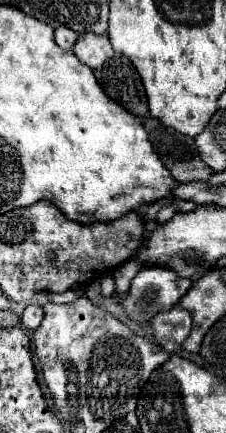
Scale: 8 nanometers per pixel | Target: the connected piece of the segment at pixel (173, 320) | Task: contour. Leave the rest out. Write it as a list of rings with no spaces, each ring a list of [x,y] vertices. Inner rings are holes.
[[[172,308],[170,312],[160,312],[150,324],[156,342],[166,352],[176,352],[188,338],[192,328],[192,314],[186,308]]]

